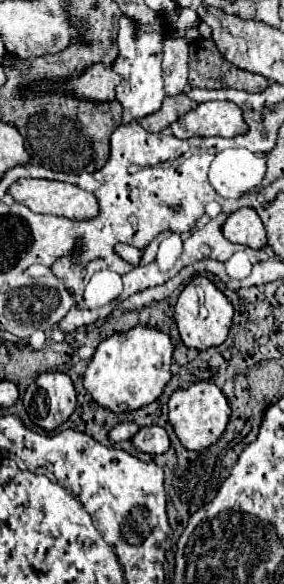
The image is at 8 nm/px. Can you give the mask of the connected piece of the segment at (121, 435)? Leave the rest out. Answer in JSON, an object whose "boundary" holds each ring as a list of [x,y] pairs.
{"boundary":[[[119,423],[117,427],[113,427],[109,431],[109,439],[111,439],[111,443],[119,443],[125,439],[131,439],[137,431],[139,431],[139,427],[135,423]]]}

